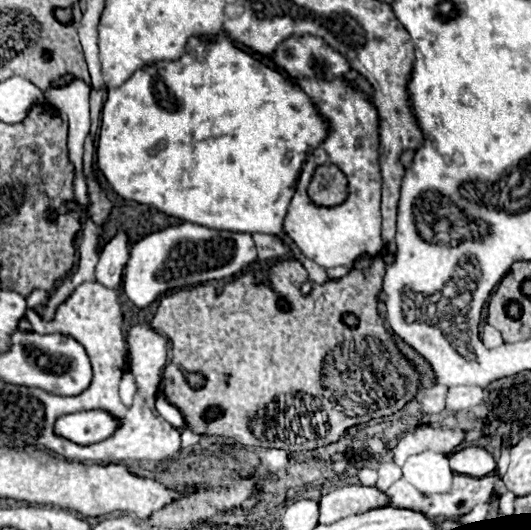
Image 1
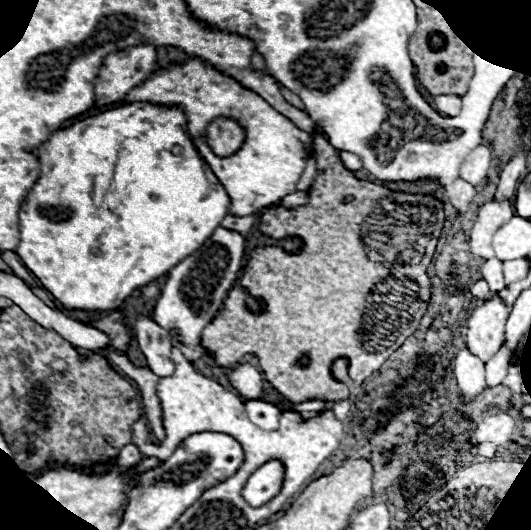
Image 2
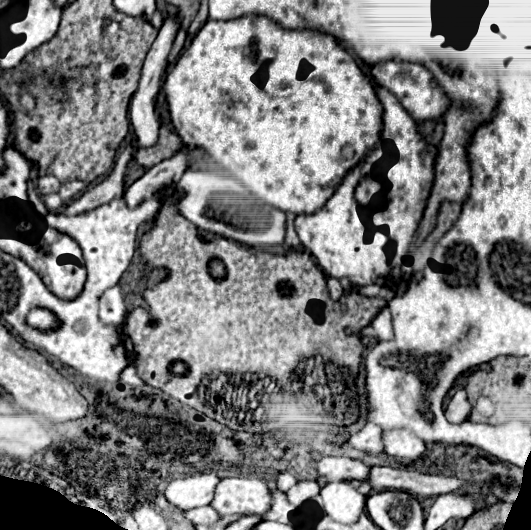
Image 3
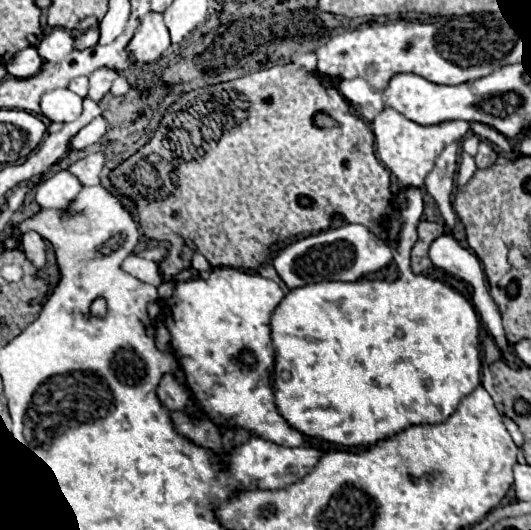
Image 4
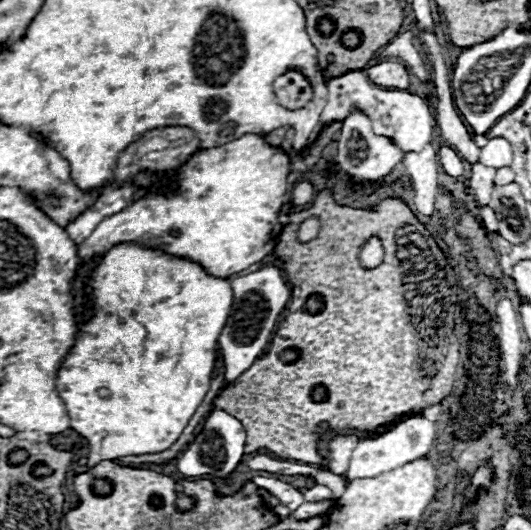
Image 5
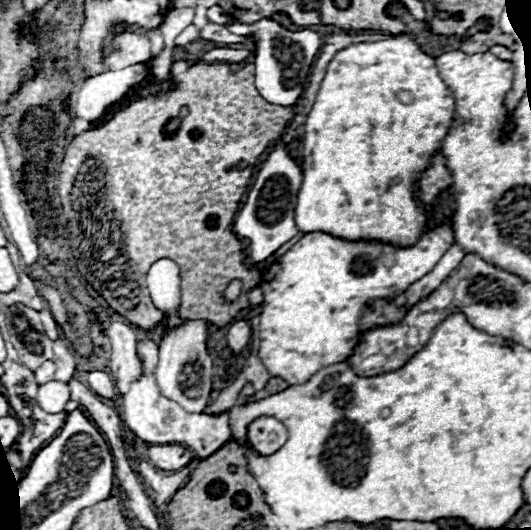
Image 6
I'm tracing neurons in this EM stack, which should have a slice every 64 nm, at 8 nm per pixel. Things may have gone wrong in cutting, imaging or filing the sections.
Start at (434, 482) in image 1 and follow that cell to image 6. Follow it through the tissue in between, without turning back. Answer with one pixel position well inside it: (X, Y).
(52, 396)

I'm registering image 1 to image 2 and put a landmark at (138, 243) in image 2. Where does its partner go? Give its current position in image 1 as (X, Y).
(186, 181)

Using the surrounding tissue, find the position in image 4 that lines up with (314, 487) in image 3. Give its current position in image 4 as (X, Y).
(89, 101)

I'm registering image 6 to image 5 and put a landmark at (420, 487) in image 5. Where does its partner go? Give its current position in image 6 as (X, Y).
(80, 58)

